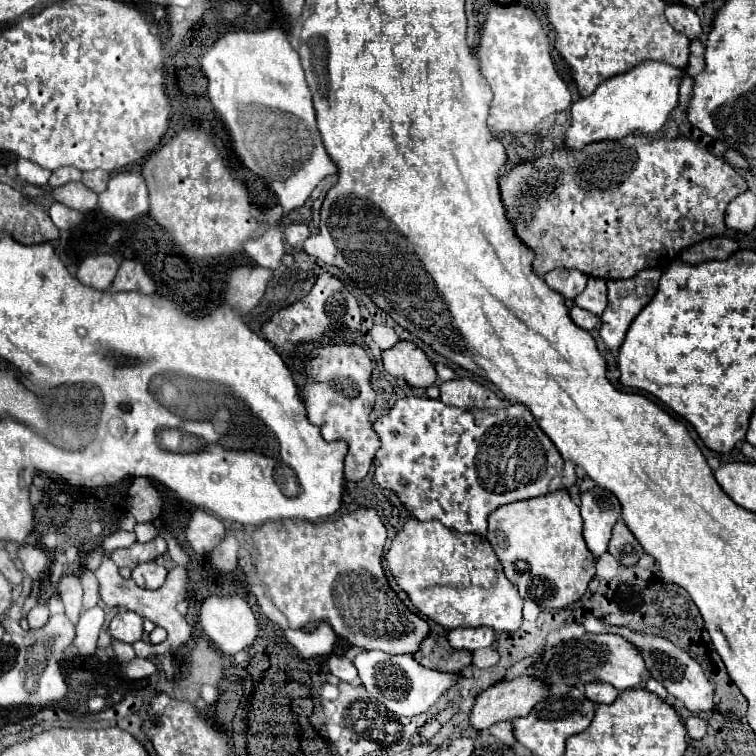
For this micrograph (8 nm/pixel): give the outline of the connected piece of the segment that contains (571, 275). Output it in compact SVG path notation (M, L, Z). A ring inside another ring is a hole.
M553 269L545 275L545 283L565 299L573 301L585 289L587 275L579 273L577 269Z

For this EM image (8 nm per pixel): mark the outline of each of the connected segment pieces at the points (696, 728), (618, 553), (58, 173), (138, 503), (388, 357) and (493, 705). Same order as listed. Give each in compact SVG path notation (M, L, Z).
M695 715L685 719L685 727L687 727L687 735L691 739L701 739L705 735L705 731L707 731L707 723L701 717L695 717Z
M619 519L613 527L613 535L609 541L609 549L607 549L621 565L631 567L639 561L643 547L639 545L639 541L635 539L635 535L627 529L627 525Z
M59 167L53 171L51 179L49 179L49 189L57 189L59 185L65 185L69 181L81 181L81 171L75 167Z
M137 477L129 489L129 495L131 495L129 511L133 513L137 523L153 521L161 515L162 498L157 493L157 489L149 483L149 479Z
M399 341L395 347L383 351L383 365L393 377L405 379L413 387L429 387L437 381L433 363L411 341Z
M515 677L509 681L499 681L477 697L471 711L471 725L477 731L483 731L497 721L523 717L547 695L549 685L537 677Z

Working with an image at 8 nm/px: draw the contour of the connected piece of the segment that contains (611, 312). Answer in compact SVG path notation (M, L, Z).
M643 269L631 279L609 281L609 303L601 315L601 339L609 349L619 349L631 321L657 293L659 269Z

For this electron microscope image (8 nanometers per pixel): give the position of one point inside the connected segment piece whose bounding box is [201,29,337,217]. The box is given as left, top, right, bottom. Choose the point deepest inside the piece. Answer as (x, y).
(255, 79)

